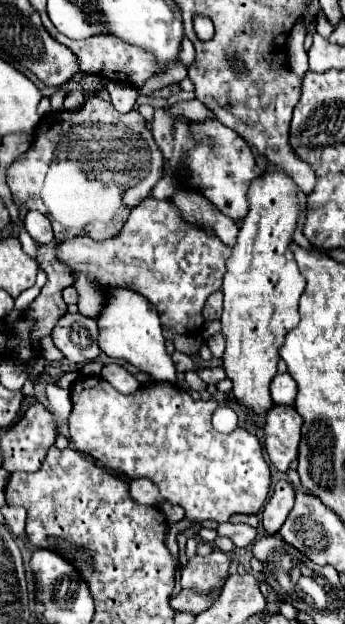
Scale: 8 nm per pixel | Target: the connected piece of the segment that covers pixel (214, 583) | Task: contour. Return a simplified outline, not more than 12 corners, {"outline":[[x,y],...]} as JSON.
{"outline":[[214,550],[182,568],[182,588],[220,588],[230,560]]}

